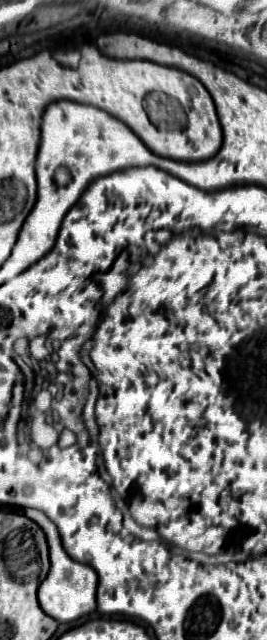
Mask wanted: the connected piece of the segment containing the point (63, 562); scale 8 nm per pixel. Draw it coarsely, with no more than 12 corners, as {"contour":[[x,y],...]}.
{"contour":[[23,511],[47,535],[51,571],[41,609],[69,623],[97,609],[97,573],[71,559],[55,523]]}

